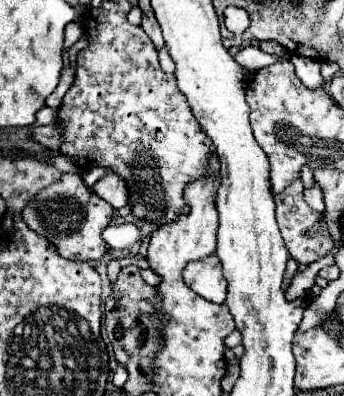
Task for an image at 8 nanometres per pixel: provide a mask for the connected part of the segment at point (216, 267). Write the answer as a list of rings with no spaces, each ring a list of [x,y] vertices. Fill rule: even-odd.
[[[215,255],[187,263],[187,267],[183,269],[183,281],[203,299],[213,303],[225,303],[227,281],[221,273],[221,263]]]

